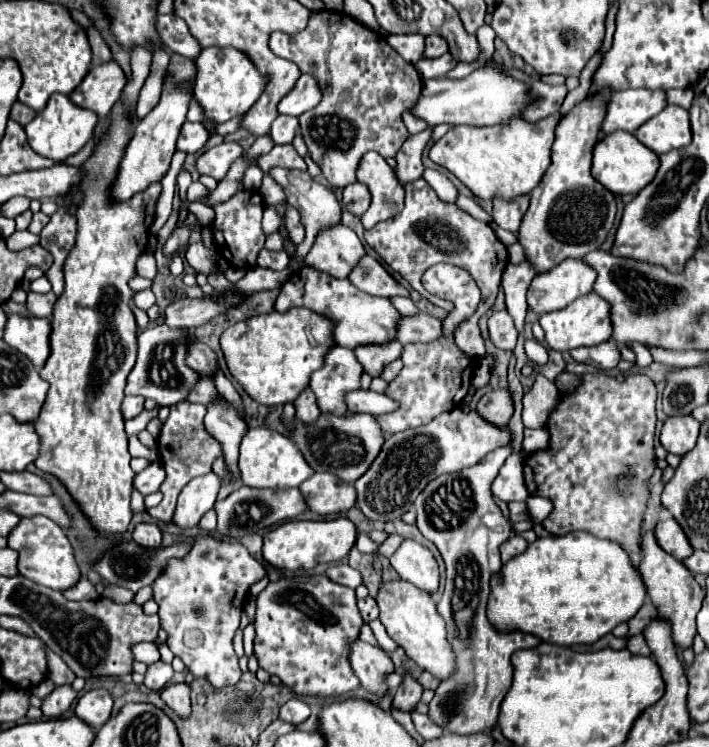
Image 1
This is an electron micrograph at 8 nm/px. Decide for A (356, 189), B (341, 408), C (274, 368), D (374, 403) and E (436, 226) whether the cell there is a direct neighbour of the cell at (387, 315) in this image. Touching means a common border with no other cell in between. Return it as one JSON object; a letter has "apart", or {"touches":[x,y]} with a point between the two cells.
{"A":"apart","B":{"touches":[345,347]},"C":{"touches":[309,310]},"D":"apart","E":"apart"}

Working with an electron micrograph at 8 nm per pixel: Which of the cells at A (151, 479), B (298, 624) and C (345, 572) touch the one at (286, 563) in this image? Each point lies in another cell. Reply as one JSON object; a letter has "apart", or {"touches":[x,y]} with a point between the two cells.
{"A":"apart","B":{"touches":[300,574]},"C":{"touches":[334,563]}}

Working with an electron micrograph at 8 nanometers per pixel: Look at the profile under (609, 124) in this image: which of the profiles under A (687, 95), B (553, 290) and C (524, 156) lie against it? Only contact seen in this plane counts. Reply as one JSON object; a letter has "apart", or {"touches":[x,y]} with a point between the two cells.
{"A":{"touches":[666,97]},"B":"apart","C":"apart"}

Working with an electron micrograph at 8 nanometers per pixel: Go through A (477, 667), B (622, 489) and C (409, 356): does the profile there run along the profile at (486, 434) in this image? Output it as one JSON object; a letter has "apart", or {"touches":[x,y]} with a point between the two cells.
{"A":{"touches":[457,471]},"B":"apart","C":{"touches":[422,424]}}

